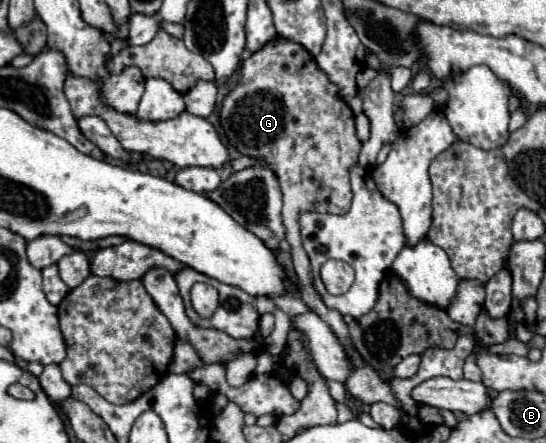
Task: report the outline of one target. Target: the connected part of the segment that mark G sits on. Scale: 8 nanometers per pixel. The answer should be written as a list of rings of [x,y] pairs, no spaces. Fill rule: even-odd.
[[[278,36],[242,62],[236,88],[222,100],[220,124],[230,146],[270,168],[280,182],[284,202],[282,222],[286,228],[286,240],[290,242],[300,296],[348,348],[354,370],[344,382],[346,390],[366,404],[388,402],[398,406],[390,386],[384,384],[380,376],[376,376],[376,372],[362,360],[362,356],[352,350],[348,324],[342,320],[342,314],[328,308],[322,296],[316,292],[312,266],[300,238],[298,220],[302,212],[346,214],[352,202],[348,172],[358,162],[362,142],[356,136],[354,114],[348,102],[340,96],[338,86],[330,82],[330,78],[316,64],[314,56],[302,44]]]

